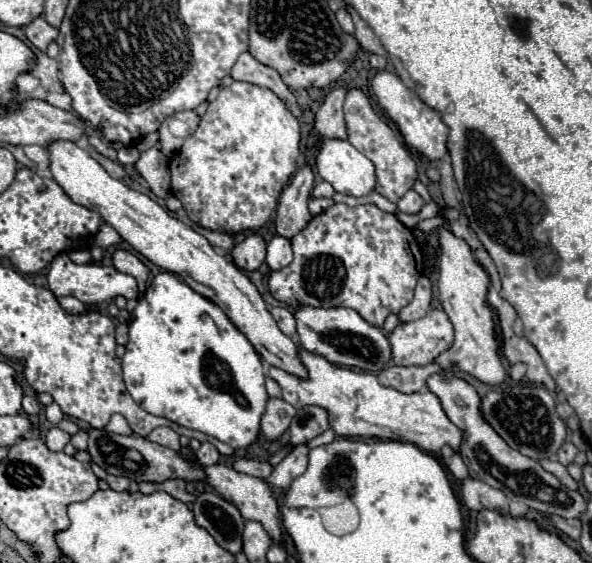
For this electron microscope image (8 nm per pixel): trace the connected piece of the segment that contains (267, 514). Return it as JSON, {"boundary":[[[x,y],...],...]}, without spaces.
{"boundary":[[[215,464],[215,466],[209,466],[205,468],[207,472],[207,482],[225,498],[229,500],[231,504],[235,504],[241,512],[243,512],[243,520],[255,520],[255,522],[261,522],[263,528],[267,530],[267,534],[271,536],[271,542],[273,544],[279,544],[279,546],[285,546],[283,542],[283,532],[281,532],[281,526],[279,526],[279,504],[269,488],[269,484],[261,478],[255,478],[255,476],[247,476],[247,474],[241,474],[233,468],[227,468],[223,464]]]}

